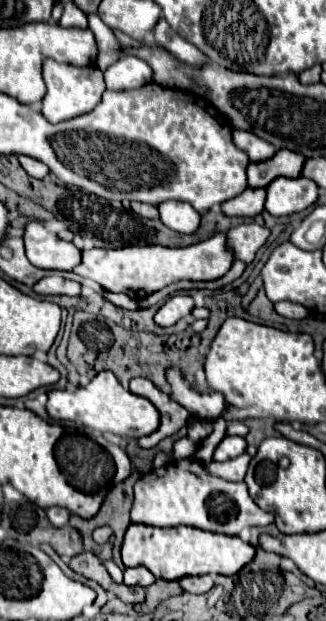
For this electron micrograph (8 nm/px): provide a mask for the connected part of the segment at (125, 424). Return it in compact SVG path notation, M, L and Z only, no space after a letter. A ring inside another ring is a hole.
M111 371L97 373L91 379L91 383L87 383L85 387L79 387L77 393L53 389L47 393L47 397L49 397L47 413L55 421L77 421L85 427L97 429L102 433L115 433L115 435L129 437L129 439L131 437L139 439L143 435L153 433L159 427L159 411L155 409L155 405L151 401L123 389ZM131 433L139 433L139 435L131 435Z

